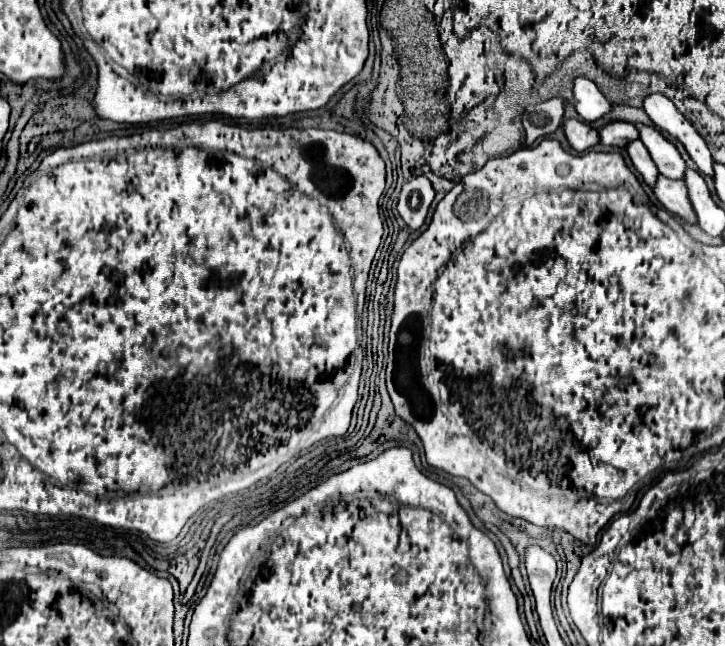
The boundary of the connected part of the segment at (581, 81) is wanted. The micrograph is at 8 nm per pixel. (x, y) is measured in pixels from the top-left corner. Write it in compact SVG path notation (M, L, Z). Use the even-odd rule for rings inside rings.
M576 78L572 94L574 94L572 106L580 114L580 118L586 122L594 122L606 112L610 112L610 102L602 96L596 84L588 78Z

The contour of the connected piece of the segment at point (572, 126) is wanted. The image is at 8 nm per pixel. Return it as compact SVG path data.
M564 120L562 130L564 130L564 136L566 136L568 144L578 152L596 146L596 130L590 128L582 120Z

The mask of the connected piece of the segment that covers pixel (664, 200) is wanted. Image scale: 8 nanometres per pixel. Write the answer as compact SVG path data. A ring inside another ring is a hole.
M658 174L652 192L656 194L656 198L660 200L660 204L666 210L682 216L688 222L696 222L696 214L688 202L688 192L686 192L686 186L682 180L672 180L672 178Z

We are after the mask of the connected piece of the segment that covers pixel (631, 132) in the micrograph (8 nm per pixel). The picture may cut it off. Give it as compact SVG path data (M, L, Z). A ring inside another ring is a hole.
M612 120L608 122L604 128L598 130L598 138L602 146L616 146L622 148L624 144L628 144L630 140L636 140L636 128L630 122L624 120Z

